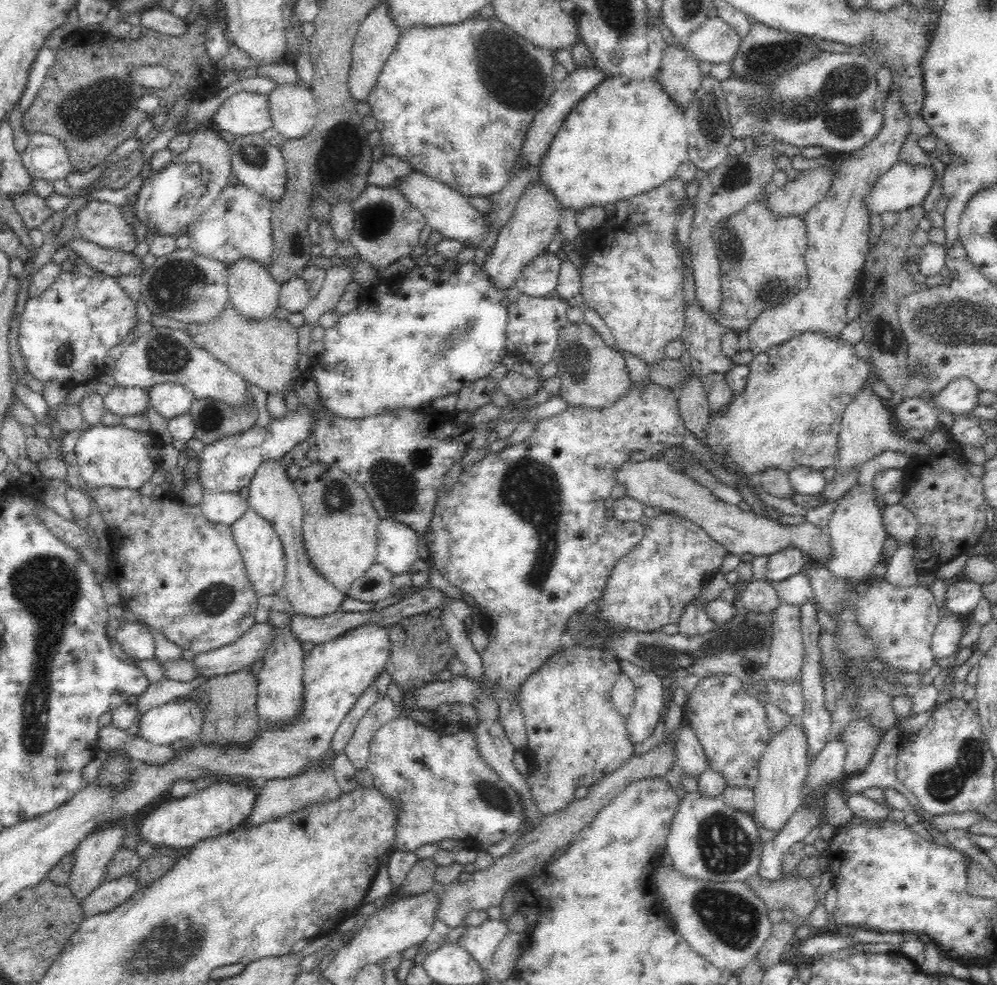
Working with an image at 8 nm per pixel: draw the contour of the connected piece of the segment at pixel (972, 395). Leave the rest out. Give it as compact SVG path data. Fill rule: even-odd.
M970 378L952 380L940 393L933 397L932 407L946 409L948 413L967 414L978 408L980 390Z

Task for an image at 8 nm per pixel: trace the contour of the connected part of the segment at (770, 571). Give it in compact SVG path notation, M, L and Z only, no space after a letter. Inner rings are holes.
M795 546L782 548L769 554L769 561L763 574L766 581L780 582L794 574L802 573L808 564L806 556Z

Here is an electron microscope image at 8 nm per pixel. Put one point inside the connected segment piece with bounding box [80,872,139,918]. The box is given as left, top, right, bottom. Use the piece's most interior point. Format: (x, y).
(111, 893)

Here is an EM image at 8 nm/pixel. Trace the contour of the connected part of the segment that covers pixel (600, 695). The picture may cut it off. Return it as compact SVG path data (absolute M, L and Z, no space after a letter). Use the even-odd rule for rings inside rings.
M565 641L518 690L518 705L522 709L527 732L524 753L531 766L524 777L540 815L548 815L570 805L579 786L592 786L605 774L621 767L634 752L635 744L626 733L625 718L611 701L610 690L618 673L617 660L613 661L608 651L598 646L586 647Z

